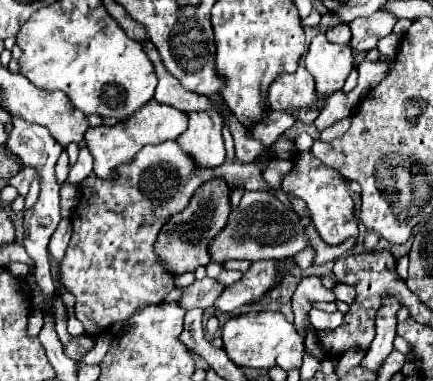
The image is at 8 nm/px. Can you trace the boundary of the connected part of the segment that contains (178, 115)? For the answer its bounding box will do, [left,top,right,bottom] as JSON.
[85,100,187,178]

